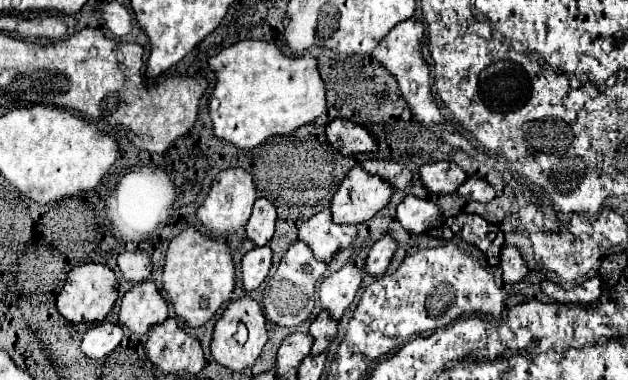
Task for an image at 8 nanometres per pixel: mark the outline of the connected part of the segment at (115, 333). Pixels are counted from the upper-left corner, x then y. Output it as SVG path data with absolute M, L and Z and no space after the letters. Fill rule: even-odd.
M102 322L102 324L96 324L92 326L82 342L80 342L80 350L86 358L104 358L108 356L118 344L120 340L124 338L124 330L116 324L110 324L110 322Z

